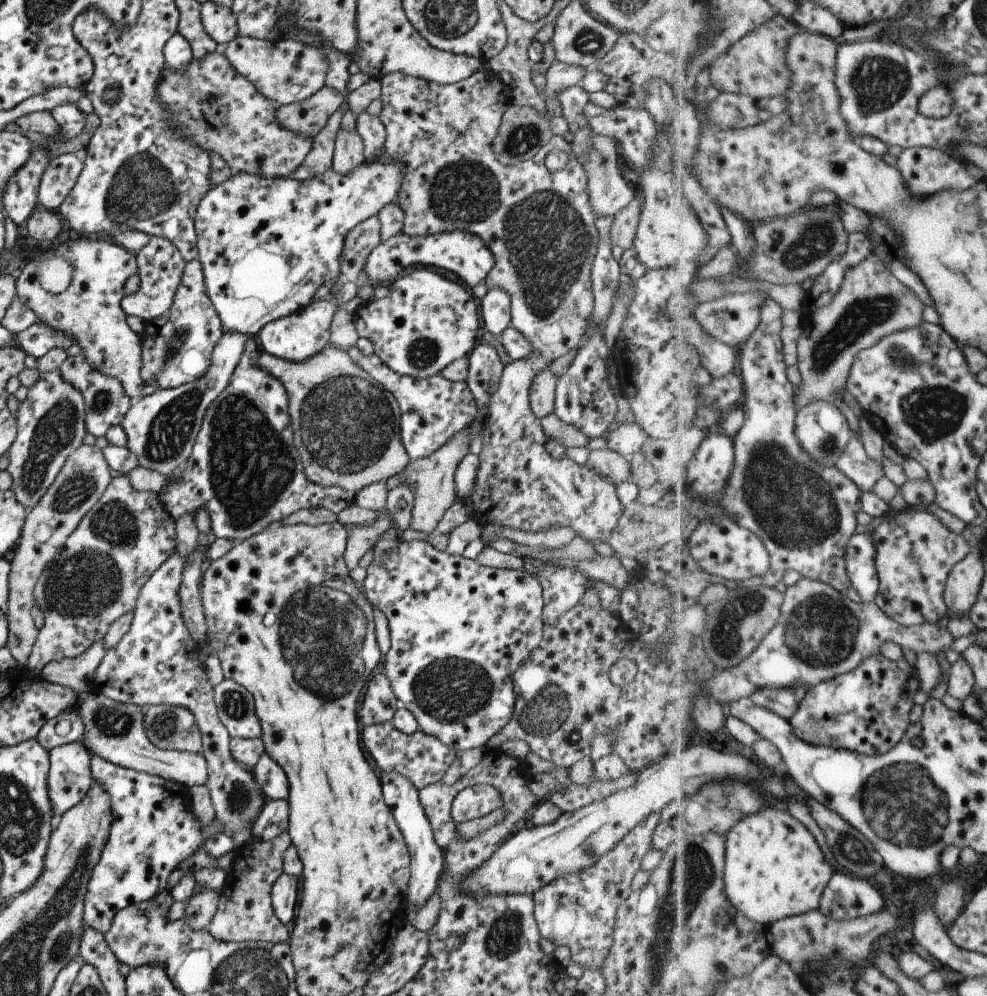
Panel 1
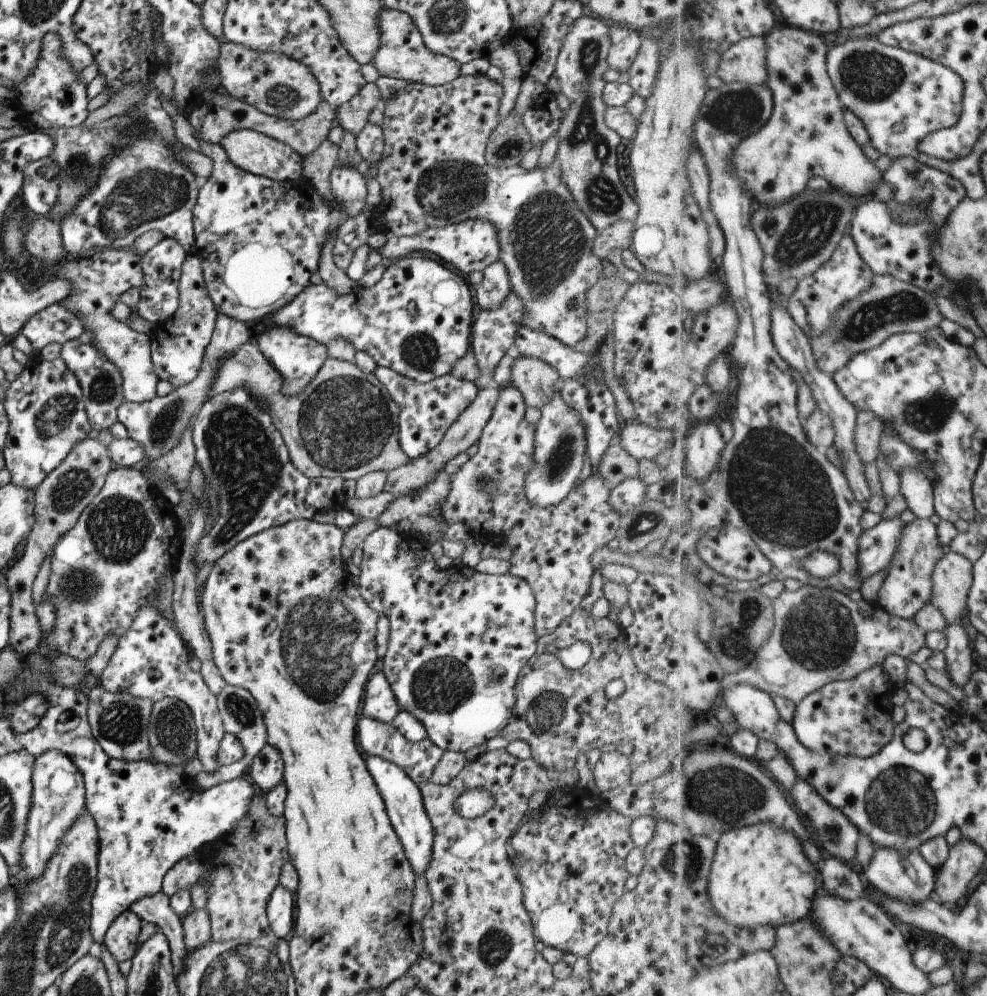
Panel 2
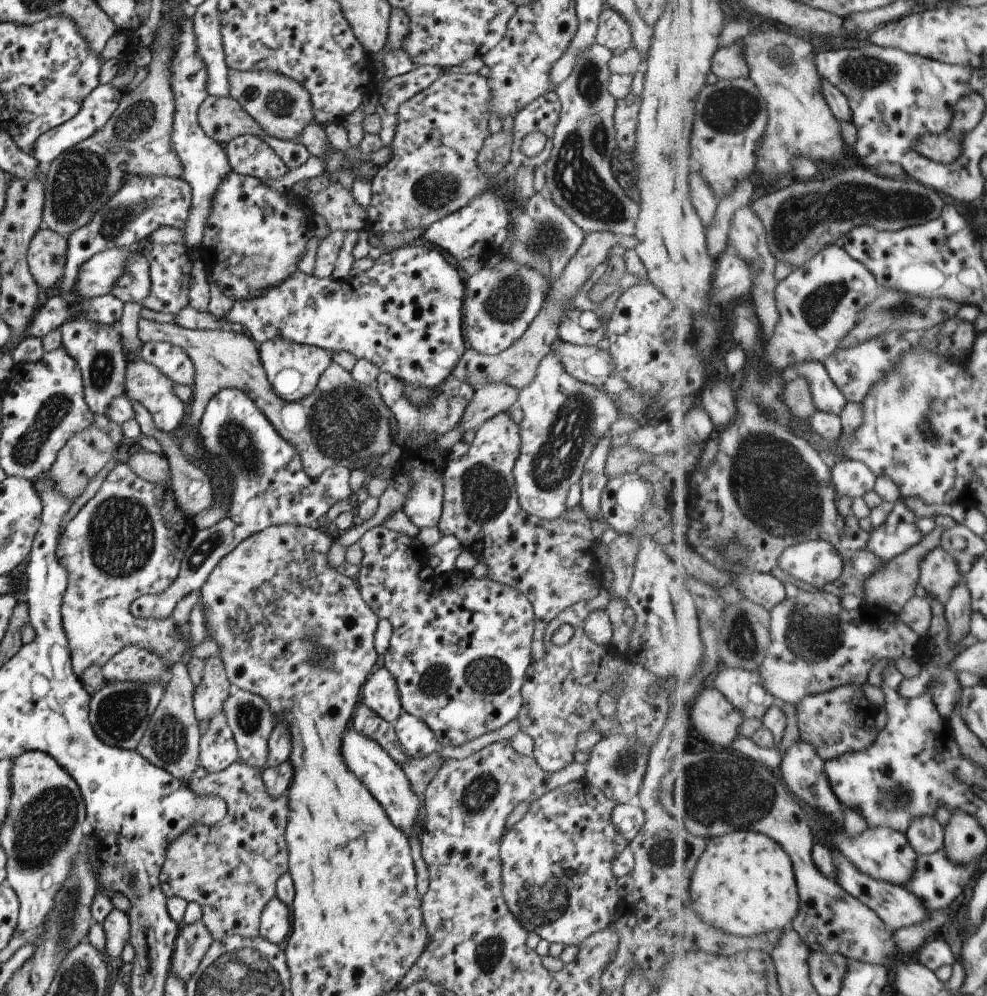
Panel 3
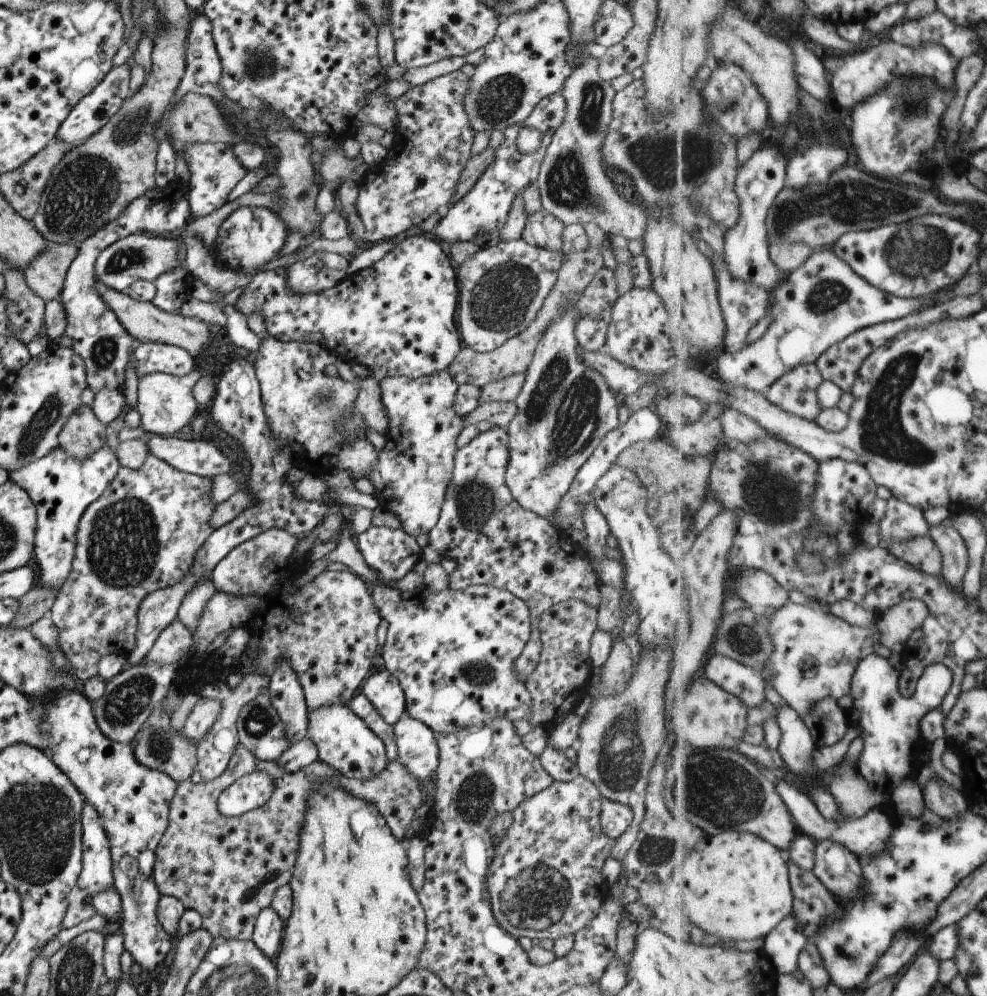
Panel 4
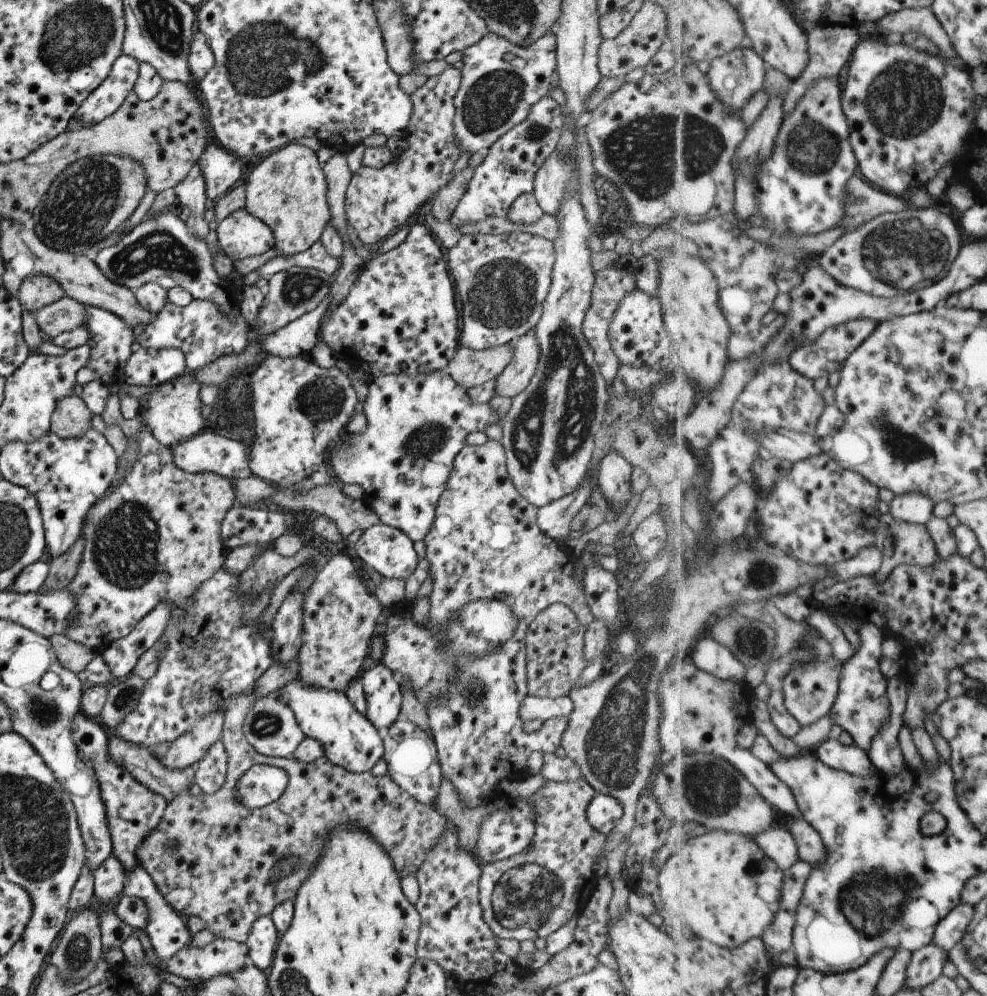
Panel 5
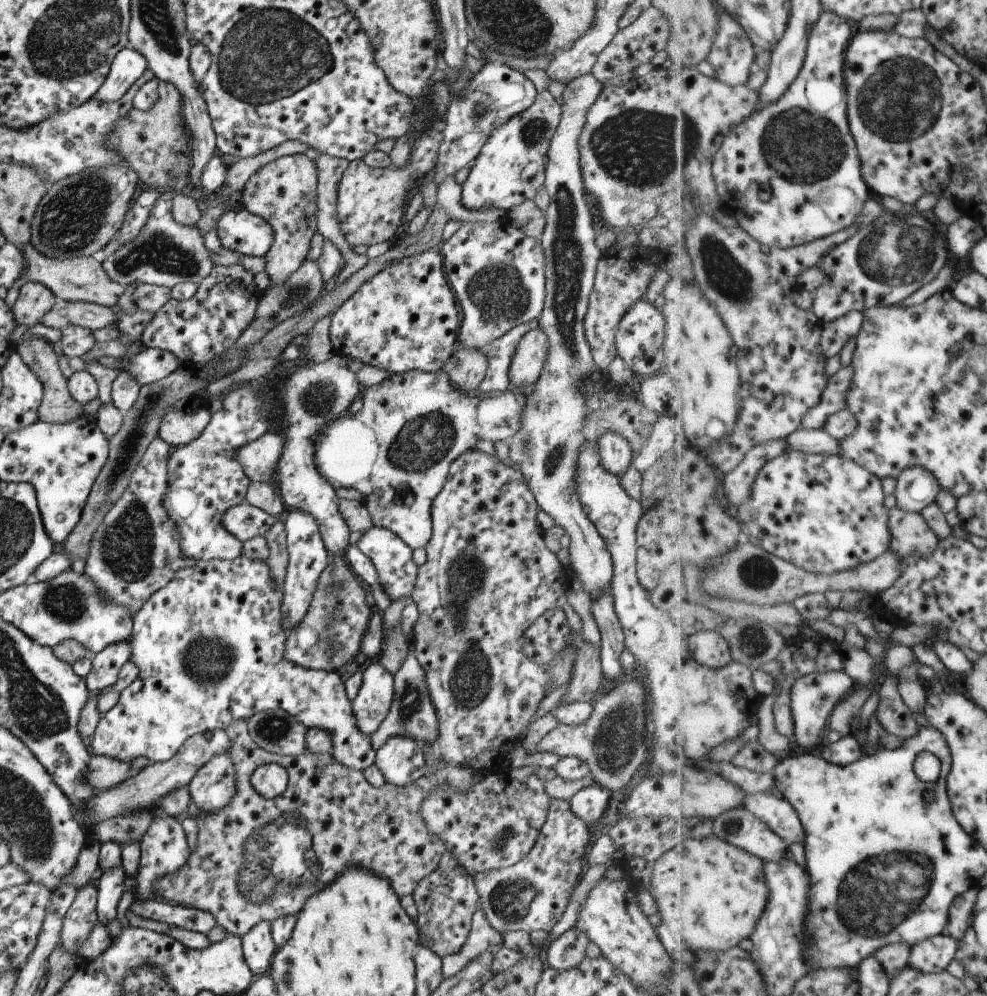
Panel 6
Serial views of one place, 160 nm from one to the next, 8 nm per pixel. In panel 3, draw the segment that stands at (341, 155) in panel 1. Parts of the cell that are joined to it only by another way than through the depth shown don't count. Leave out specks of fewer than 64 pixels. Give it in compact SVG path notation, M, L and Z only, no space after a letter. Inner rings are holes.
M331 179L327 188L311 194L309 201L311 211L324 219L331 232L366 228L364 210L355 203L351 192L335 179Z

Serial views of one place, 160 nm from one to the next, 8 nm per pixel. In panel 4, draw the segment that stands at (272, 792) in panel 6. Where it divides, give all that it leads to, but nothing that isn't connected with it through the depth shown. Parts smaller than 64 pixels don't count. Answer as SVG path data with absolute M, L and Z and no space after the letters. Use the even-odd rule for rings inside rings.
M253 771L230 782L230 785L216 800L220 815L232 817L243 814L262 805L271 794L274 783L268 775Z

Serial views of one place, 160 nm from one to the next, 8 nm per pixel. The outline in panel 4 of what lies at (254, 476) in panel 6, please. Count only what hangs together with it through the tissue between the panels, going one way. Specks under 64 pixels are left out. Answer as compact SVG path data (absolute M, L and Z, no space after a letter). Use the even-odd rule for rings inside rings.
M155 435L149 438L146 447L155 458L166 462L178 471L211 478L230 470L227 458L209 441L197 436Z

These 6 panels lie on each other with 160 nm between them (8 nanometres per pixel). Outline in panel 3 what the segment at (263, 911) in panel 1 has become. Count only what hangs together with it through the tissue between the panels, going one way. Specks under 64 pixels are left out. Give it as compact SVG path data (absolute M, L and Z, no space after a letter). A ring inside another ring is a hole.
M239 760L229 764L217 773L206 773L201 778L191 777L186 783L187 790L199 798L219 796L226 802L225 817L217 824L193 824L183 830L165 850L163 864L159 870L158 884L161 893L167 897L178 897L186 903L193 902L199 906L202 922L212 941L219 941L226 936L258 936L259 914L263 906L274 897L274 888L279 876L288 872L287 842L287 795L271 796L264 790L262 772L253 769Z

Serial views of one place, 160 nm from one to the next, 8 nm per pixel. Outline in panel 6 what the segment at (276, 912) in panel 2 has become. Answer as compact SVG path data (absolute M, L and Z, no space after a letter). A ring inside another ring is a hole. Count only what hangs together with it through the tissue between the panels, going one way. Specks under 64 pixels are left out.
M257 922L240 939L242 955L253 978L267 974L271 957L276 951L271 940L270 922Z

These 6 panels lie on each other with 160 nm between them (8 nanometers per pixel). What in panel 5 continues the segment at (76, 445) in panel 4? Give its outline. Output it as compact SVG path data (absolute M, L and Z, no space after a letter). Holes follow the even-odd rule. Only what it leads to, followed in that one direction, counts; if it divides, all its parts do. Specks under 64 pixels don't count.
M74 394L58 400L50 418L49 432L62 439L81 438L91 429L92 412Z

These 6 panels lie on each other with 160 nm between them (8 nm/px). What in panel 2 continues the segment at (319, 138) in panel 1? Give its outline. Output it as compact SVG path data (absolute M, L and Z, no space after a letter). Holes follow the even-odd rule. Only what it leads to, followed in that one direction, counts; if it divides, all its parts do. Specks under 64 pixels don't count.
M323 139L319 146L302 157L302 174L314 187L322 199L330 201L329 173L335 164L337 156L337 142Z

